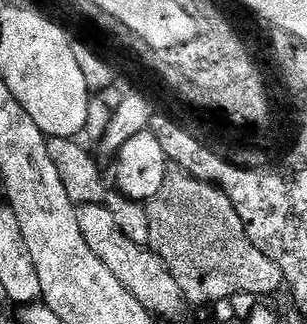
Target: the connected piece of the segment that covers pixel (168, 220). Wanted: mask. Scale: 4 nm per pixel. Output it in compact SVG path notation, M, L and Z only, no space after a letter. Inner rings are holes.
M168 169L161 192L146 203L145 210L149 248L169 268L190 305L214 304L238 293L264 296L284 289L281 268L249 240L233 200L213 184L197 180L184 170Z

